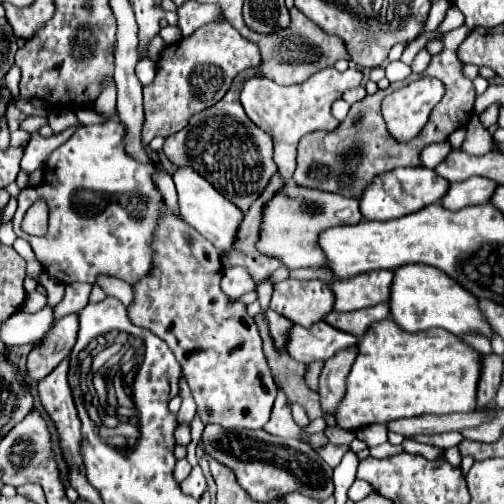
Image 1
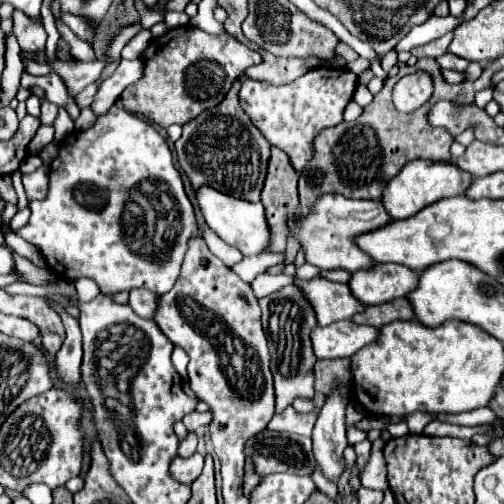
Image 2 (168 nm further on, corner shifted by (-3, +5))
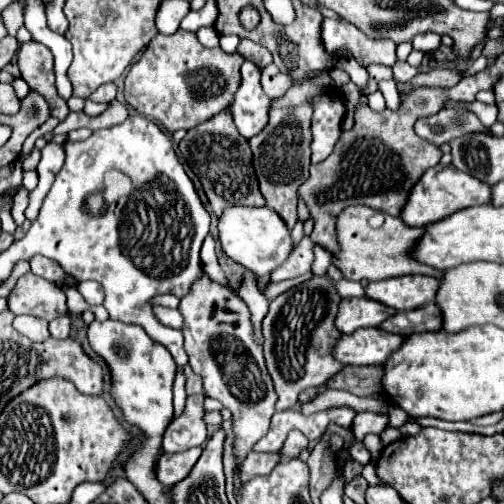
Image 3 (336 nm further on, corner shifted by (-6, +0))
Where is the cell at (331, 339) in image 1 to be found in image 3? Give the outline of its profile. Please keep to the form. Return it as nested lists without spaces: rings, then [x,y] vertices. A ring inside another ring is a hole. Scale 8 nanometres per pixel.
[[[376,327],[368,329],[356,329],[350,335],[340,335],[336,345],[332,347],[332,355],[342,365],[382,365],[392,351],[396,351],[402,343],[402,335],[394,335]]]

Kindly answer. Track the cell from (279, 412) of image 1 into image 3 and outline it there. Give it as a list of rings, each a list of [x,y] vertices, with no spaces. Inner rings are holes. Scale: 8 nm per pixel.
[[[330,265],[328,277],[312,277],[310,281],[304,281],[298,287],[292,287],[286,293],[278,295],[270,303],[268,315],[262,321],[264,359],[278,393],[276,411],[296,407],[298,395],[306,387],[320,387],[328,377],[344,367],[330,355],[332,343],[336,343],[336,339],[340,337],[340,331],[336,331],[334,327],[340,295],[332,287],[332,279],[342,279],[340,271],[334,265]]]

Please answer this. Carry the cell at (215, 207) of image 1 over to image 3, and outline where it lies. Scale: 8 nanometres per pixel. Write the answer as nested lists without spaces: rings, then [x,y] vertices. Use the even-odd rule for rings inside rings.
[[[228,207],[228,211],[222,211],[218,217],[218,233],[224,253],[254,275],[272,273],[292,253],[292,239],[284,221],[268,207]]]

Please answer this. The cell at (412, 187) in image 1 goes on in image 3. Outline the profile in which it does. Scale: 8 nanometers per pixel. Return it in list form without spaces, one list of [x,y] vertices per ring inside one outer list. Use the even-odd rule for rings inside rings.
[[[436,165],[424,171],[416,187],[412,187],[408,195],[408,203],[404,203],[404,211],[400,211],[400,219],[410,227],[424,227],[428,223],[434,223],[438,219],[444,219],[446,215],[466,209],[472,205],[484,205],[490,203],[490,185],[478,181],[472,175],[466,175],[462,171],[456,171],[452,165]]]

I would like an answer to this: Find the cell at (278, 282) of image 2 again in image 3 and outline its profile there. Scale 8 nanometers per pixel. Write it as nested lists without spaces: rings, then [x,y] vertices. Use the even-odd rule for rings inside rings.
[[[309,272],[293,279],[284,280],[282,282],[268,283],[268,285],[266,285],[266,289],[264,289],[262,293],[264,293],[264,297],[266,297],[268,301],[272,301],[272,299],[276,299],[276,297],[278,297],[280,293],[284,293],[284,291],[292,289],[294,285],[300,285],[302,281],[308,281],[312,277],[313,277],[312,273]]]

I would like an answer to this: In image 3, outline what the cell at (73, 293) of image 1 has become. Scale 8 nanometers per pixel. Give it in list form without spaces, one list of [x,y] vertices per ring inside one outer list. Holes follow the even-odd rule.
[[[80,281],[78,291],[86,299],[88,305],[100,305],[104,301],[104,291],[102,291],[100,283],[96,283],[96,281]]]

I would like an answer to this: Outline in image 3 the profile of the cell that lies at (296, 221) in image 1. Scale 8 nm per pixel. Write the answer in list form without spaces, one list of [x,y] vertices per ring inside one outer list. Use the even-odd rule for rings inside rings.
[[[366,205],[346,207],[336,221],[336,235],[340,243],[340,251],[332,257],[332,263],[342,271],[344,279],[350,281],[382,281],[388,277],[400,277],[410,273],[424,273],[432,277],[440,277],[442,271],[432,267],[424,267],[416,259],[410,257],[416,239],[422,237],[422,229],[408,227],[400,217],[386,215]]]

